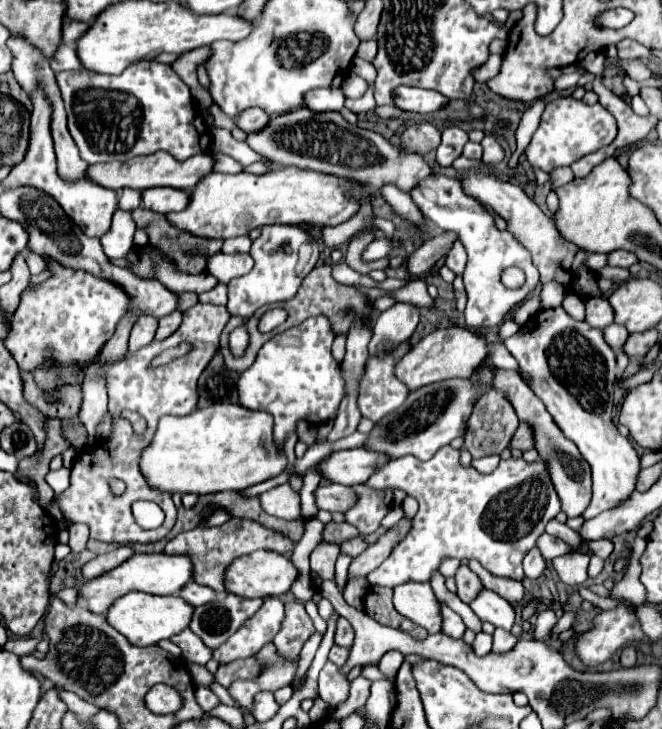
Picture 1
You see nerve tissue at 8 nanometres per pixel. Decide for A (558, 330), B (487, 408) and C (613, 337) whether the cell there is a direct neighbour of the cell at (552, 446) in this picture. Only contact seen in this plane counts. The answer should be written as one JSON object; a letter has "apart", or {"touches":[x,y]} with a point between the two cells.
{"A":{"touches":[563,435]},"B":{"touches":[509,401]},"C":"apart"}

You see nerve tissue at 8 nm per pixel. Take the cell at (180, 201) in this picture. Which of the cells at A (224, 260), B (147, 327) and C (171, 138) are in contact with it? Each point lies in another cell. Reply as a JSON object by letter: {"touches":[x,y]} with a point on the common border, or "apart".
{"A":"apart","B":"apart","C":"apart"}

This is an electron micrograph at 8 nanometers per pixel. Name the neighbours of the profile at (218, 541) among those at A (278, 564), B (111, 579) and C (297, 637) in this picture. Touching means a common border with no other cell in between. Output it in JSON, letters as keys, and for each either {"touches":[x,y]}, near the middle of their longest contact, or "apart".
{"A":{"touches":[247,554]},"B":{"touches":[182,555]},"C":"apart"}

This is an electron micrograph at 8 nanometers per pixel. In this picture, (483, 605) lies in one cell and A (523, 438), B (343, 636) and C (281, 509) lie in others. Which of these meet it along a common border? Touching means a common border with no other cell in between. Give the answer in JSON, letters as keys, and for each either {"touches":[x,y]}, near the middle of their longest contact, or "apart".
{"A":"apart","B":"apart","C":"apart"}

